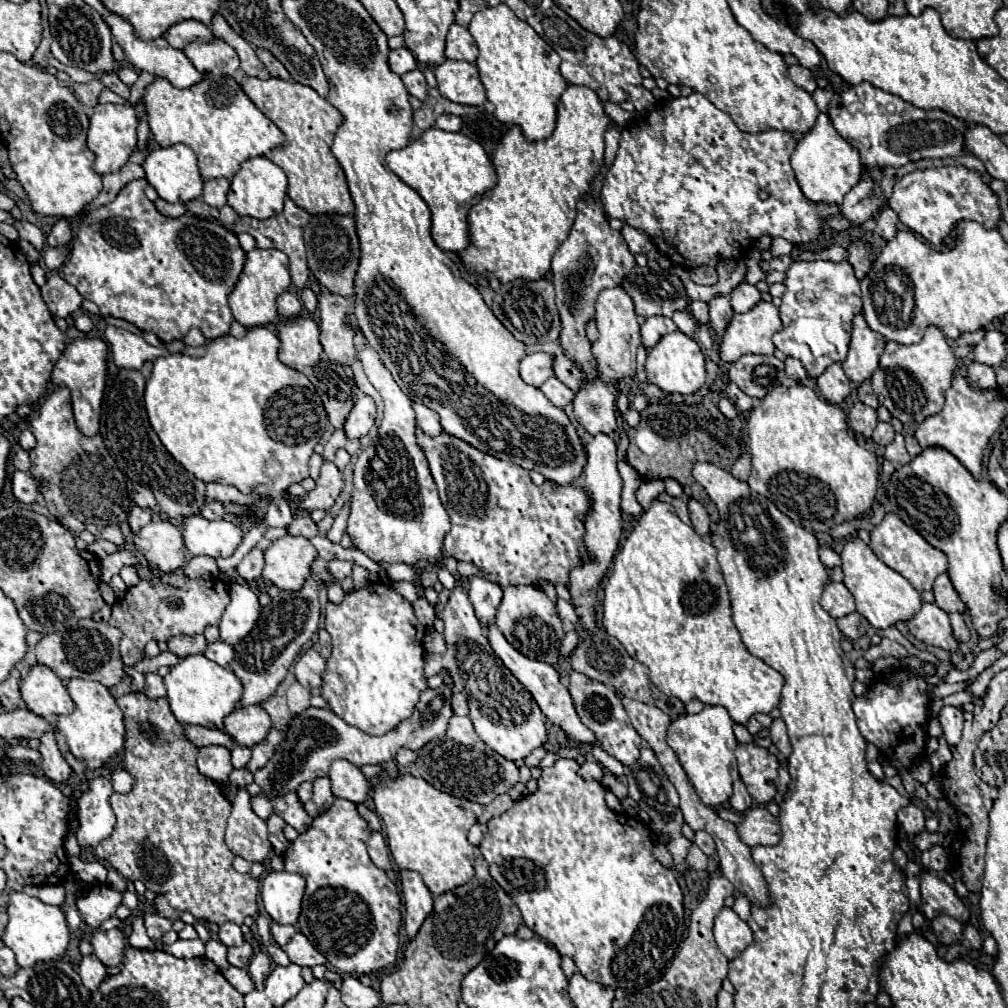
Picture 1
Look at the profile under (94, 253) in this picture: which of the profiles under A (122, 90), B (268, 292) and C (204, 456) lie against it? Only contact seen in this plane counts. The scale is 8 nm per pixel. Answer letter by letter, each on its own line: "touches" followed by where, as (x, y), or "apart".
A: apart
B: touches (233, 288)
C: touches (218, 337)

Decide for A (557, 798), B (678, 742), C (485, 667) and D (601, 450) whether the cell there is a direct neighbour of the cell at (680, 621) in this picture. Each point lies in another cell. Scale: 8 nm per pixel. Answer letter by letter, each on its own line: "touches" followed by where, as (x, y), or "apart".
A: apart
B: touches (725, 709)
C: apart
D: touches (600, 594)

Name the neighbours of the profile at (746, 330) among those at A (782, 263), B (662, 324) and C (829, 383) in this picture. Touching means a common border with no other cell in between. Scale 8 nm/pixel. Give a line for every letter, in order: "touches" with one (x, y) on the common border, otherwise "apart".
A: apart
B: apart
C: apart

